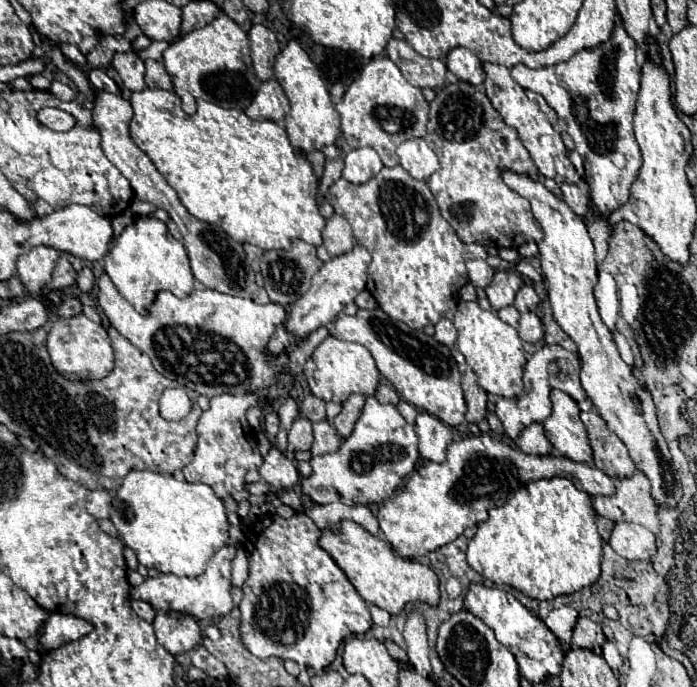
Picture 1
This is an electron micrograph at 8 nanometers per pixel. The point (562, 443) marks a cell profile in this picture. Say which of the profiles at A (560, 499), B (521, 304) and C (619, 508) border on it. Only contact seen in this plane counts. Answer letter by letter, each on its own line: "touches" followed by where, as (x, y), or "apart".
A: apart
B: apart
C: apart

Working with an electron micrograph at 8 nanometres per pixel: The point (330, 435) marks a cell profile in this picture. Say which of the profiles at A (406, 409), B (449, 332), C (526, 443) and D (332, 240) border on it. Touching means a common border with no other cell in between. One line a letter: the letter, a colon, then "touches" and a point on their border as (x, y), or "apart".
A: apart
B: apart
C: apart
D: apart

